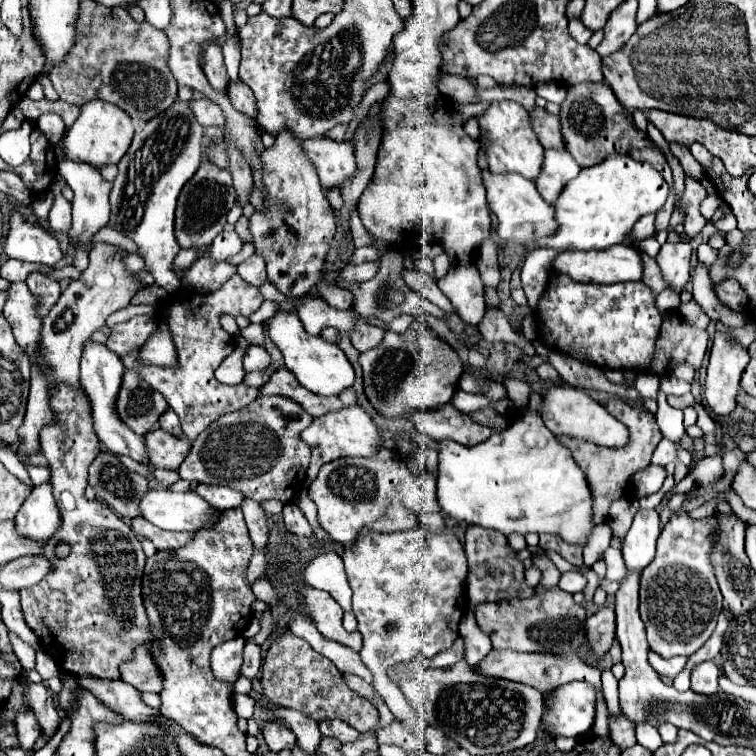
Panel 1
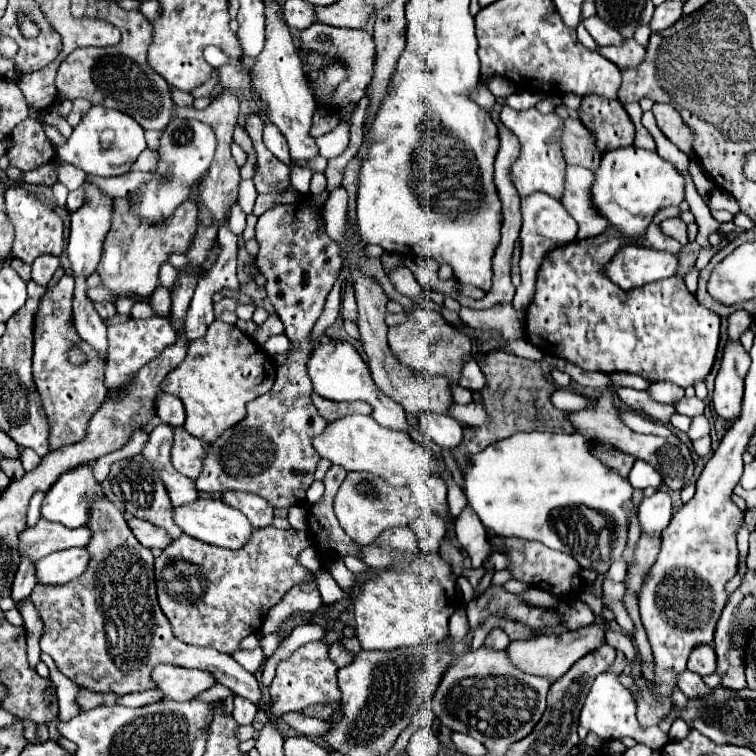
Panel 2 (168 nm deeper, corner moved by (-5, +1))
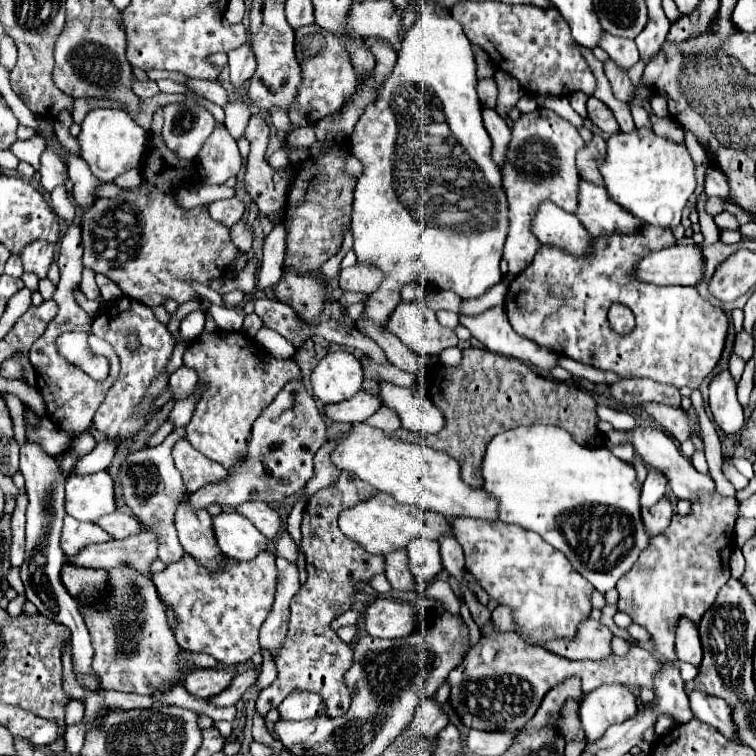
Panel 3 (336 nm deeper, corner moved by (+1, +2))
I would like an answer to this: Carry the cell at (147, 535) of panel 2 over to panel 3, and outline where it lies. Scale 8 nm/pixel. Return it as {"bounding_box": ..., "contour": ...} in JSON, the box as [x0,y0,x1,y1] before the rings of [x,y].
{"bounding_box":[98,512,140,540],"contour":[[[114,512],[114,514],[106,514],[106,516],[98,518],[98,526],[102,526],[112,538],[118,540],[118,538],[126,538],[130,534],[136,534],[140,522],[134,516]]]}

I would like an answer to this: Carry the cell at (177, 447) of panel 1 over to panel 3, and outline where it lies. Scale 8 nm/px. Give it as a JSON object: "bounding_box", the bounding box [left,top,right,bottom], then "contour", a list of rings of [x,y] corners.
{"bounding_box":[172,440,228,492],"contour":[[[180,440],[174,446],[172,456],[174,456],[176,468],[184,478],[188,492],[196,492],[206,484],[214,484],[228,478],[228,470],[224,466],[220,466],[218,462],[212,462],[210,458],[194,450],[188,440]]]}

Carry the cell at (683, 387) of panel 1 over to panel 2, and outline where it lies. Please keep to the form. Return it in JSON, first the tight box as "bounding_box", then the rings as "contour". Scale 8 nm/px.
{"bounding_box":[648,381,684,403],"contour":[[[668,381],[652,383],[648,387],[648,393],[660,403],[676,403],[676,401],[680,401],[684,397],[684,389],[674,385],[674,383],[668,383]]]}

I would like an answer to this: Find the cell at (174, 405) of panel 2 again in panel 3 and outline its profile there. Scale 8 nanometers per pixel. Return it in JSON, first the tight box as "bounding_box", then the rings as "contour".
{"bounding_box":[168,364,198,400],"contour":[[[182,364],[176,372],[172,372],[168,386],[170,390],[174,390],[174,400],[184,400],[192,392],[196,382],[198,382],[198,374],[194,368]]]}

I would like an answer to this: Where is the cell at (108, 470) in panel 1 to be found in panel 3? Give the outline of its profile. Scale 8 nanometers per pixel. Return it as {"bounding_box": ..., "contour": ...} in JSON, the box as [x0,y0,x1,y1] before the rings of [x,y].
{"bounding_box":[120,426,188,566],"contour":[[[184,426],[176,428],[160,446],[144,448],[144,450],[128,454],[128,458],[124,460],[124,464],[120,468],[120,482],[122,482],[124,502],[128,504],[132,514],[146,528],[152,528],[162,538],[162,546],[158,548],[158,558],[166,566],[172,564],[172,562],[182,560],[182,556],[184,556],[182,546],[178,542],[176,528],[174,528],[174,512],[176,512],[182,496],[188,494],[188,490],[186,490],[184,482],[182,482],[182,476],[178,472],[178,468],[174,466],[174,460],[172,460],[174,442],[178,442],[182,438],[186,438],[186,428]]]}

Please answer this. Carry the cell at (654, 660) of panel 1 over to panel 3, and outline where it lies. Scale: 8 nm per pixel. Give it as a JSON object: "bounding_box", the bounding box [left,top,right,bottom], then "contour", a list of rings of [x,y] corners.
{"bounding_box":[690,690,746,746],"contour":[[[698,690],[690,692],[690,706],[694,712],[694,718],[716,726],[726,738],[730,738],[730,742],[746,746],[740,736],[738,736],[738,728],[732,720],[732,708],[726,706],[726,702],[722,702],[722,698],[710,698],[708,694],[702,694]]]}

